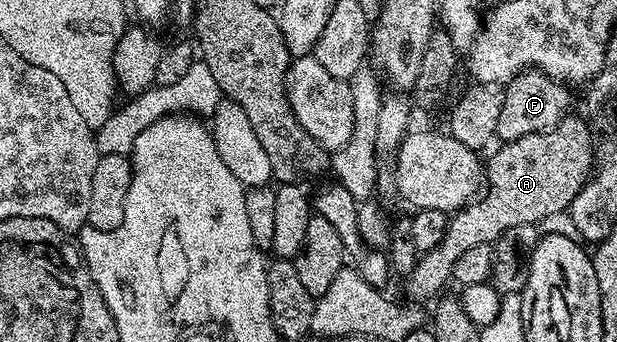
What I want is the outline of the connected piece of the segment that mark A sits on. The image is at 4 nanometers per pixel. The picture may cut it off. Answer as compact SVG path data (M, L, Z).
M573 116L562 117L561 122L546 133L523 135L523 139L498 144L498 149L490 155L489 163L487 159L487 164L484 166L483 192L449 217L449 225L445 228L440 243L431 251L420 254L415 267L407 275L409 293L413 296L410 298L414 302L425 303L428 297L436 298L442 292L440 289L445 284L450 284L456 260L471 247L492 245L499 239L499 235L503 235L503 231L511 227L519 227L519 223L537 225L551 215L568 210L575 195L579 195L582 187L589 182L595 168L595 142L593 143L593 137L589 134L589 125L583 118Z

